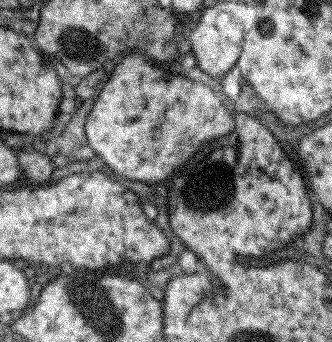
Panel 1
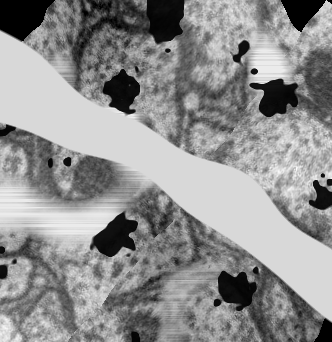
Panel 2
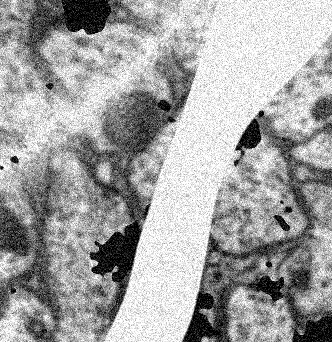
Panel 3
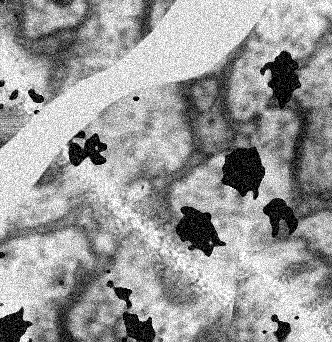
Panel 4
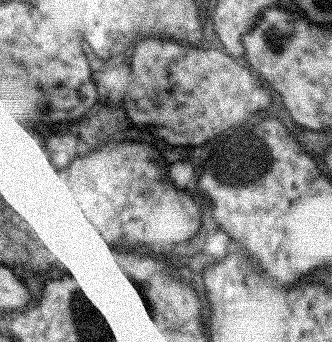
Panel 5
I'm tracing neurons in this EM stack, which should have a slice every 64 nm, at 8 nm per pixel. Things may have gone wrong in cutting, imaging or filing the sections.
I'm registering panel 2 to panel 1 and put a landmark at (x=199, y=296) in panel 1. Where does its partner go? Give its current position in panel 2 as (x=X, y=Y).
(x=210, y=60)

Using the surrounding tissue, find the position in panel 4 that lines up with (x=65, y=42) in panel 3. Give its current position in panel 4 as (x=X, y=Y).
(x=88, y=329)

